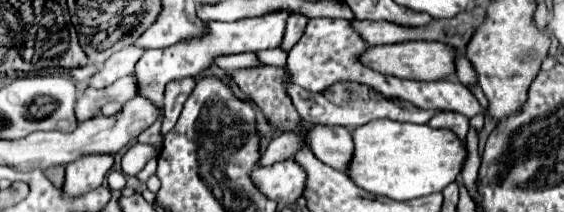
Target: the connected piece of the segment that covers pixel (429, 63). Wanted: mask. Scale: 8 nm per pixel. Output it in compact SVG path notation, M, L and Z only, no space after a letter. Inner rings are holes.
M405 42L405 44L389 44L389 46L369 46L359 56L359 62L387 76L397 76L407 80L441 80L455 72L453 66L455 54L459 54L459 50L445 46L441 42Z

